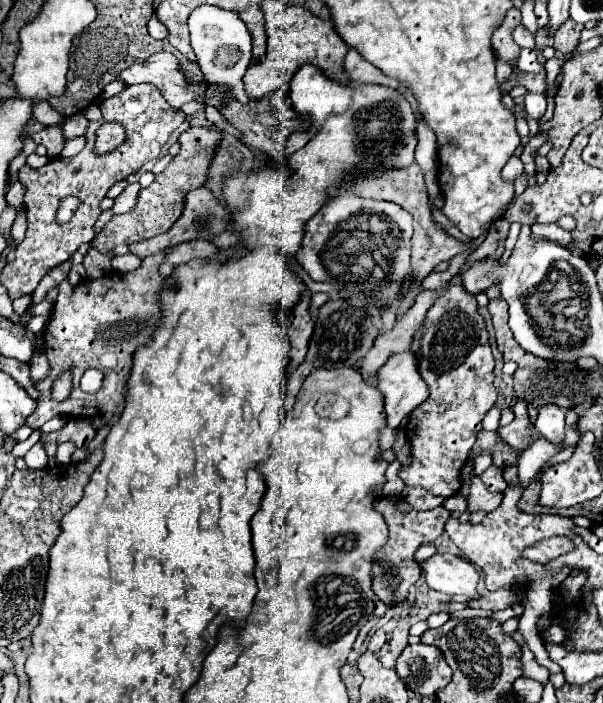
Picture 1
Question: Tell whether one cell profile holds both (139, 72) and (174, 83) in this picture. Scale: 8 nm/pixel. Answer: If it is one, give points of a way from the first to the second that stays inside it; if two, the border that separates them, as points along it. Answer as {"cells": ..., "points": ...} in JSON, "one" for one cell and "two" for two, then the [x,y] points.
{"cells":"one","points":[[159,71]]}

